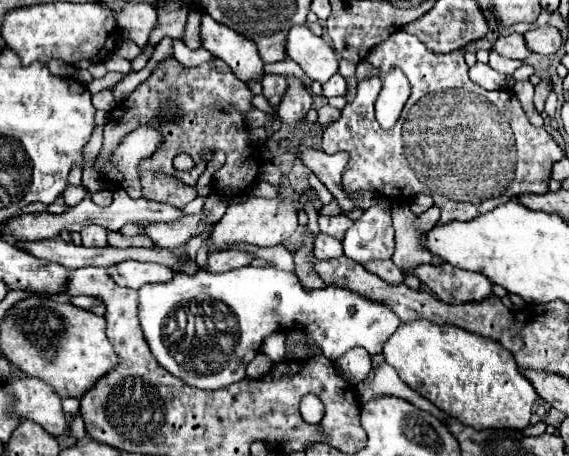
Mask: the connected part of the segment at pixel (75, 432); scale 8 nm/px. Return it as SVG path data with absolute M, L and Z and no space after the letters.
M79 414L73 416L73 420L71 420L71 424L69 424L69 434L71 434L73 438L77 438L77 440L81 440L81 438L87 436L87 432L85 432L85 428L83 428L83 418L81 418Z

